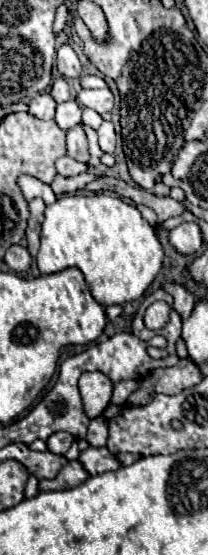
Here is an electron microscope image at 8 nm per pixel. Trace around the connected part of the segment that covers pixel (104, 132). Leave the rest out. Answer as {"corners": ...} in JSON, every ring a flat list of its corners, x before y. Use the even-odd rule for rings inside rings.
{"corners":[[103,122,97,130,99,134,99,146,103,152,107,154,113,154,115,150,115,130,113,130,113,124,111,122]]}

